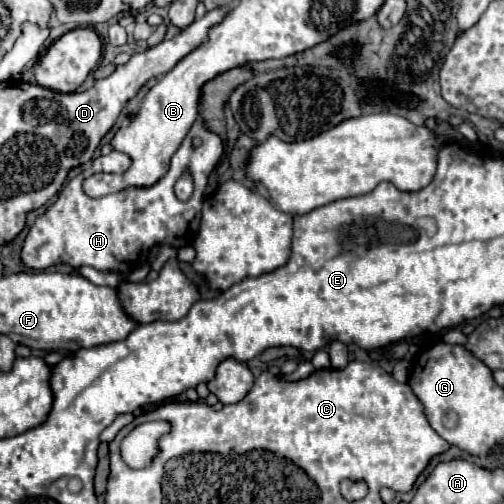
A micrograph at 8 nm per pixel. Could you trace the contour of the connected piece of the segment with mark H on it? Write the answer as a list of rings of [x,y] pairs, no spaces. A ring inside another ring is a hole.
[[[199,118],[189,134],[185,136],[181,148],[175,152],[175,156],[171,158],[171,166],[167,170],[167,174],[163,178],[159,178],[153,186],[149,188],[135,188],[129,186],[121,192],[109,194],[109,196],[101,196],[101,198],[89,198],[85,196],[85,192],[81,190],[81,182],[95,174],[95,172],[113,172],[113,174],[123,174],[129,170],[131,166],[131,158],[127,154],[121,152],[111,152],[107,156],[99,156],[91,162],[89,168],[85,168],[83,172],[79,172],[75,178],[71,178],[67,182],[67,186],[59,192],[57,202],[53,202],[41,216],[37,216],[37,220],[33,222],[33,226],[29,228],[25,242],[23,242],[23,250],[21,250],[21,262],[27,268],[33,270],[47,270],[51,264],[69,264],[73,268],[81,268],[81,266],[91,266],[97,270],[111,270],[111,272],[133,272],[137,268],[141,268],[141,264],[147,262],[149,258],[149,250],[157,244],[165,244],[171,248],[183,248],[183,246],[191,246],[195,242],[195,234],[199,230],[199,218],[201,218],[201,208],[203,208],[203,192],[207,188],[207,178],[209,174],[215,170],[215,166],[219,164],[219,160],[223,158],[223,142],[217,134],[211,134],[211,130],[207,130],[203,126],[203,120]],[[193,138],[201,138],[203,144],[201,146],[193,146]],[[183,172],[189,172],[195,184],[195,192],[187,202],[177,200],[173,186],[175,182],[183,176]]]

